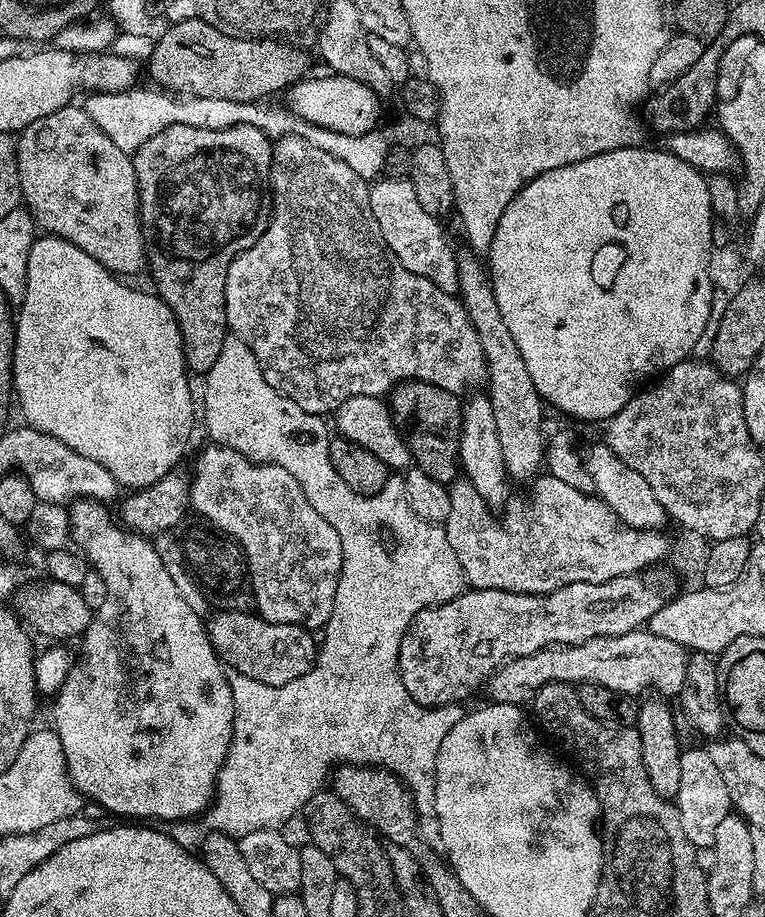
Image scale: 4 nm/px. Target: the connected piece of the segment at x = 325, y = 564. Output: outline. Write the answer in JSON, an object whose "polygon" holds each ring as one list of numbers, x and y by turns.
{"polygon":[[209,443,209,448,204,448,200,452,200,457,196,460,196,465,190,471,190,508,193,513,197,512,200,516,205,516,207,523,213,529,219,530,223,535,233,539,240,545,243,559,246,561,246,576,250,581,250,591,254,601,254,608,258,615,266,622,278,622,279,624,293,624,302,626,309,630,323,629,328,623,330,614,334,610,334,594,338,590,338,578,342,570,342,542,338,538,338,530,310,506,310,498,302,494,302,486,298,486,294,474,289,474,287,470,282,470,282,466,273,464,256,464,250,458,244,457,232,448,224,444]]}

